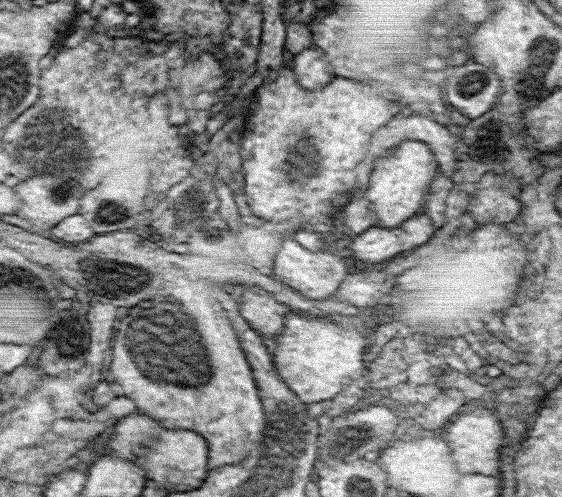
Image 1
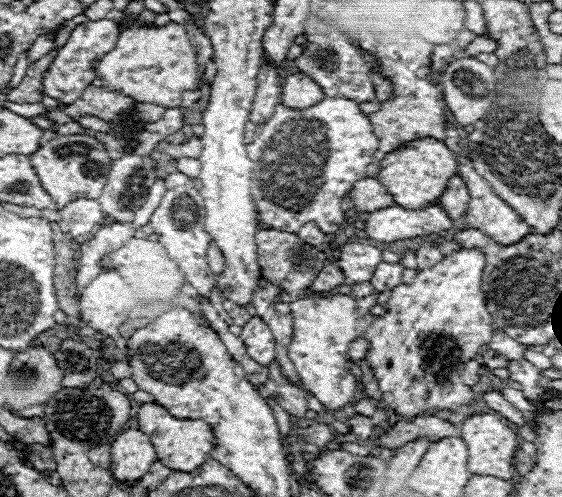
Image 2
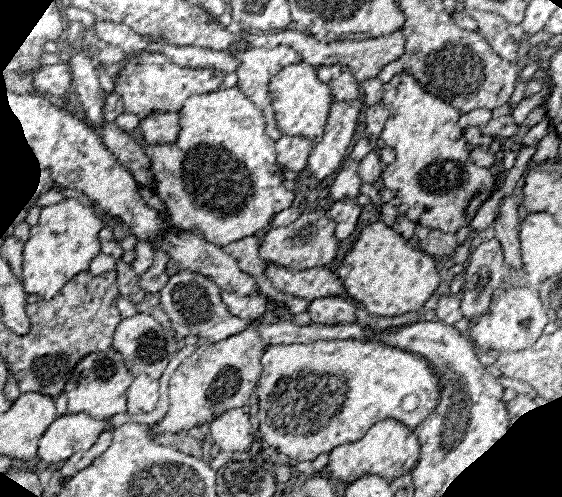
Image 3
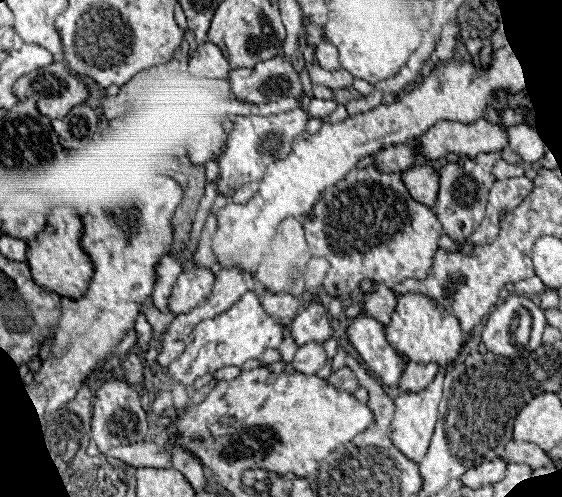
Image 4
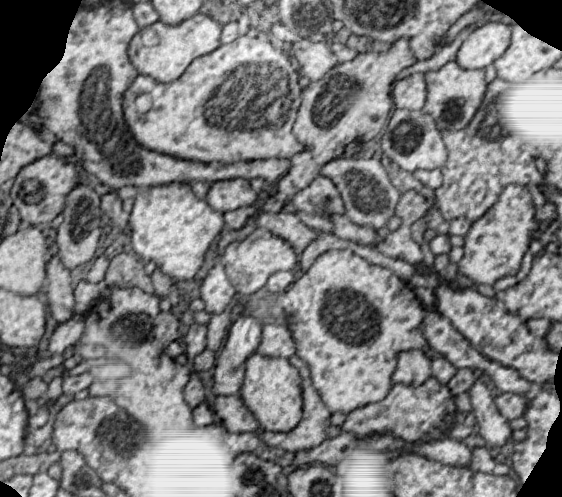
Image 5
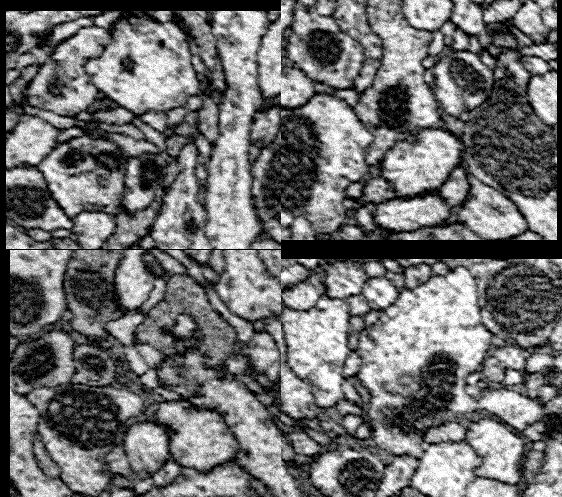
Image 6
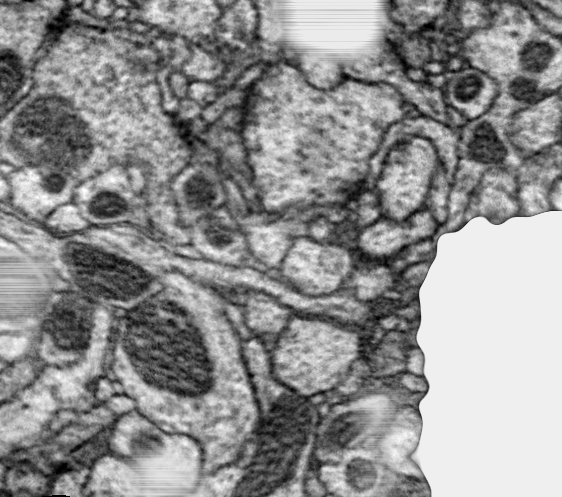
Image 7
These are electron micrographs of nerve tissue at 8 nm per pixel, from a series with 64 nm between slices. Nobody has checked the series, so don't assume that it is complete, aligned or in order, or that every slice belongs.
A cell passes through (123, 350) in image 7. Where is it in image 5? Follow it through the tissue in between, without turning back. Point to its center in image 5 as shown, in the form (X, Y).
(207, 114)

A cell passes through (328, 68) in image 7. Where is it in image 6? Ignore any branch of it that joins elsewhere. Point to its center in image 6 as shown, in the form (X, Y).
(291, 87)

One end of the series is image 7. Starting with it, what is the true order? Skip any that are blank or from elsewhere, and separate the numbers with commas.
7, 1, 5, 3, 2, 4, 6

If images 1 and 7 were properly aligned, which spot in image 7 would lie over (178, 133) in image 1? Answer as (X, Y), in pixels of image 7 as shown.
(173, 121)

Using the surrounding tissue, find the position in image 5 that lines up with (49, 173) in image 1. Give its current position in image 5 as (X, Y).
(478, 103)

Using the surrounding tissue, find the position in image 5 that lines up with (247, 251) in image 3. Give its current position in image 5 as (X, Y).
(315, 244)

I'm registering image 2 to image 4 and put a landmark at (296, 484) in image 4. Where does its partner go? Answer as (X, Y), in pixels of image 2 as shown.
(496, 347)

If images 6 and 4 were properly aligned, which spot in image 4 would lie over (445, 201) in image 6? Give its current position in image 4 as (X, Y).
(404, 376)

